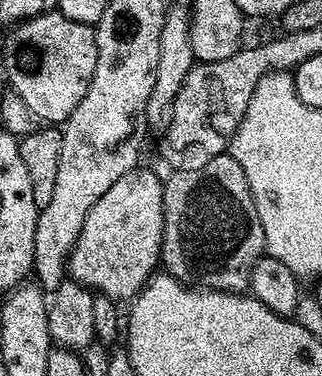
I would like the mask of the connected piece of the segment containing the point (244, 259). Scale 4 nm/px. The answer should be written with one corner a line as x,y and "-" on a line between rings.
227,152
208,160
208,164
200,168
174,170
171,175
162,184
164,224
160,262
165,271
186,284
193,283
193,278
198,277
202,281
199,283
207,290
223,290
229,294
249,291
252,268
266,254
266,241
258,205
250,194
244,168
240,168
238,161

